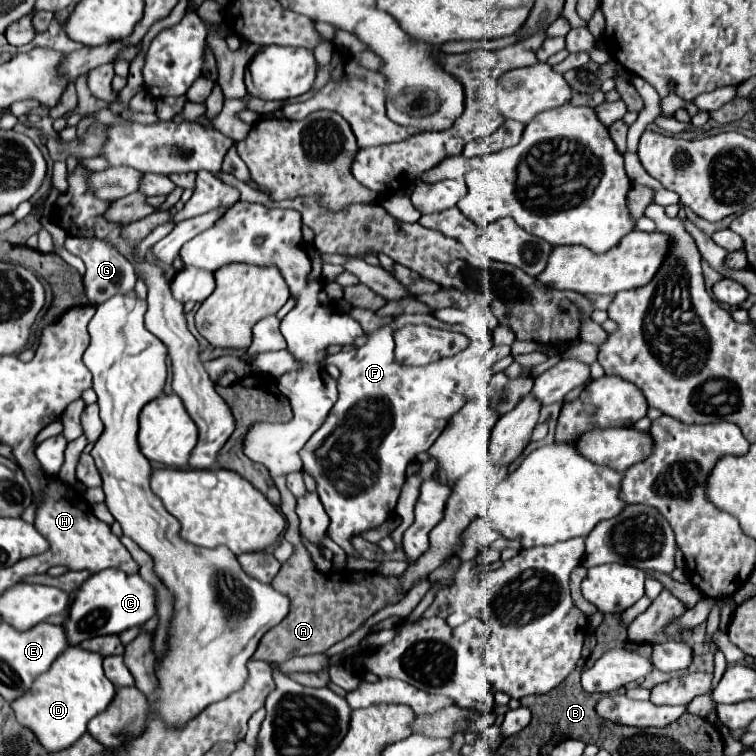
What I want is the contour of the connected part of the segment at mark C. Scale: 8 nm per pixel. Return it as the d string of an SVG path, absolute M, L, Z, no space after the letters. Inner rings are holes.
M104 569L100 573L94 573L74 593L74 601L70 605L70 613L64 623L68 643L78 645L84 639L112 633L118 635L130 627L142 625L156 615L156 605L158 605L156 589L150 583L146 583L138 573L128 575L120 569Z

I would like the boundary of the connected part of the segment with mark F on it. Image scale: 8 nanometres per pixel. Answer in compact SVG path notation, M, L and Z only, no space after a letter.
M398 315L394 321L386 323L384 327L366 333L364 347L352 349L352 351L338 351L328 357L326 363L332 363L340 369L338 379L338 391L340 397L332 411L328 413L322 427L306 441L306 445L300 449L300 457L304 463L304 471L308 471L316 479L316 491L318 497L330 517L328 537L334 539L348 557L360 557L352 545L352 537L366 533L370 529L376 529L382 525L388 515L394 511L400 489L404 485L404 471L410 461L416 459L416 453L428 451L430 445L436 441L436 437L444 431L444 425L448 419L460 411L466 403L464 389L466 389L466 377L458 369L460 357L478 357L478 347L468 347L466 351L458 353L456 357L448 357L440 363L432 363L430 367L400 367L394 361L394 341L392 341L392 329L398 329L400 325L412 323L418 315Z

